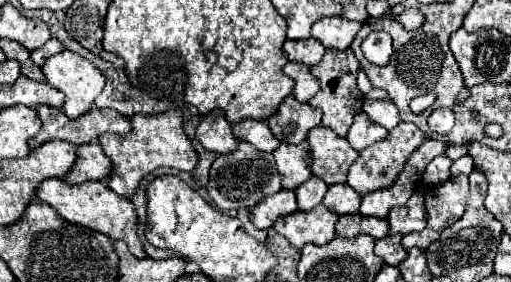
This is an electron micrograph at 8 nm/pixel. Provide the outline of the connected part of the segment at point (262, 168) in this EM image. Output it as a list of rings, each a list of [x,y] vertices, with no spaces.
[[[241,140],[233,154],[223,154],[213,162],[207,190],[213,202],[217,204],[217,208],[225,208],[225,210],[227,208],[251,208],[263,196],[269,196],[281,190],[281,176],[275,168],[273,154],[261,152]]]

